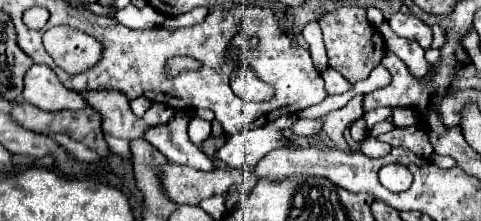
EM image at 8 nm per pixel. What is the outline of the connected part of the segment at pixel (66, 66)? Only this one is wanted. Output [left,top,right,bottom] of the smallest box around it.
[44,27,102,75]

